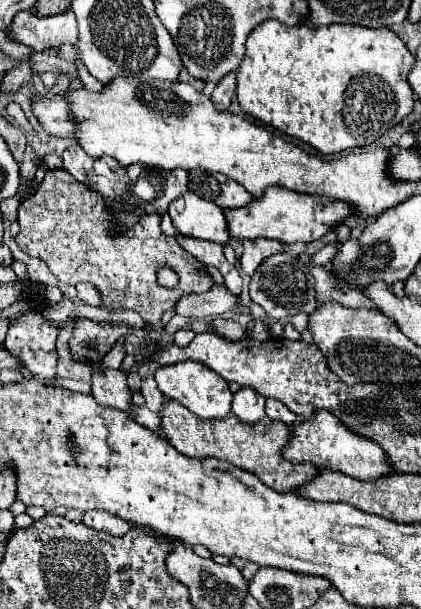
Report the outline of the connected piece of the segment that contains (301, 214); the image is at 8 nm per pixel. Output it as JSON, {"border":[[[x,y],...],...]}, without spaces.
{"border":[[[270,186],[266,188],[264,196],[254,198],[248,206],[226,210],[224,214],[226,214],[232,238],[246,240],[246,238],[264,236],[264,238],[280,240],[284,244],[296,244],[296,242],[312,242],[322,238],[330,228],[350,218],[354,214],[354,208],[344,200],[298,194],[282,186]]]}

